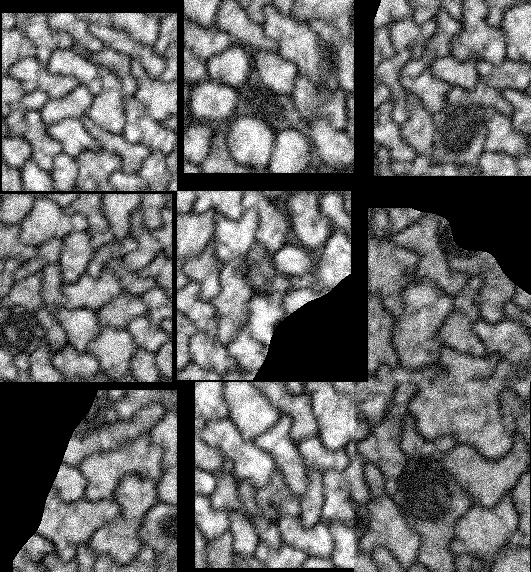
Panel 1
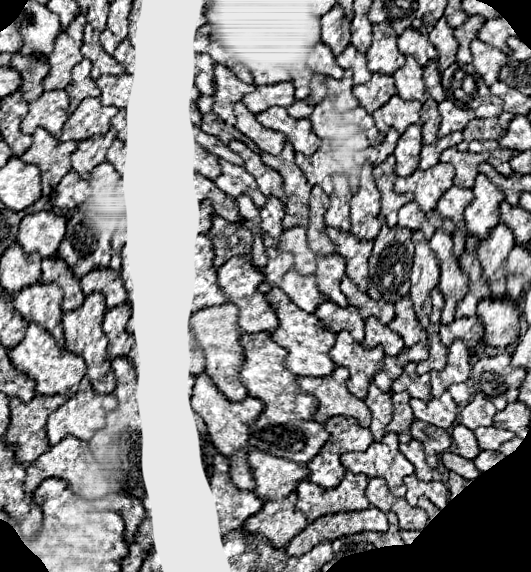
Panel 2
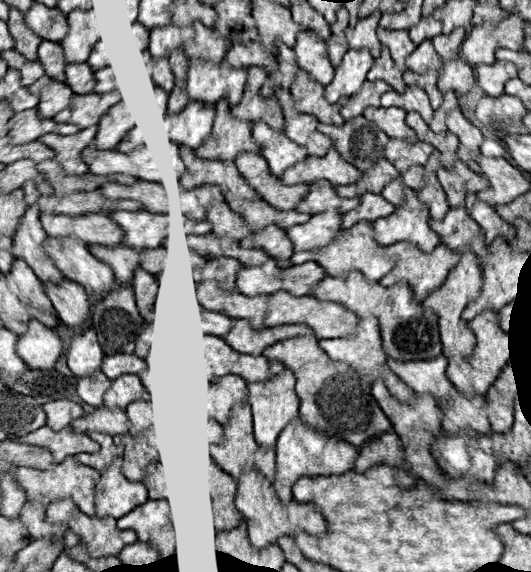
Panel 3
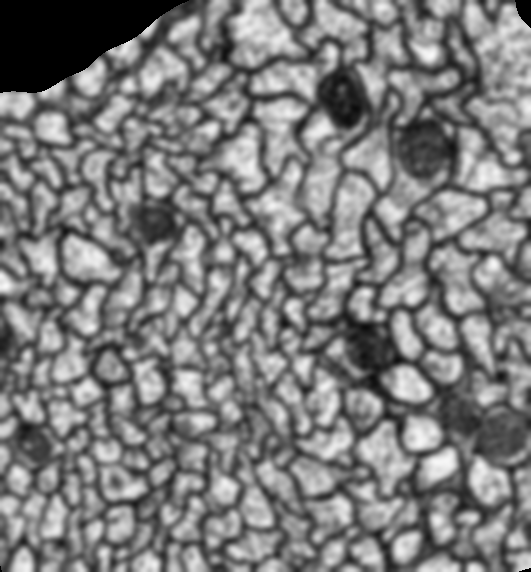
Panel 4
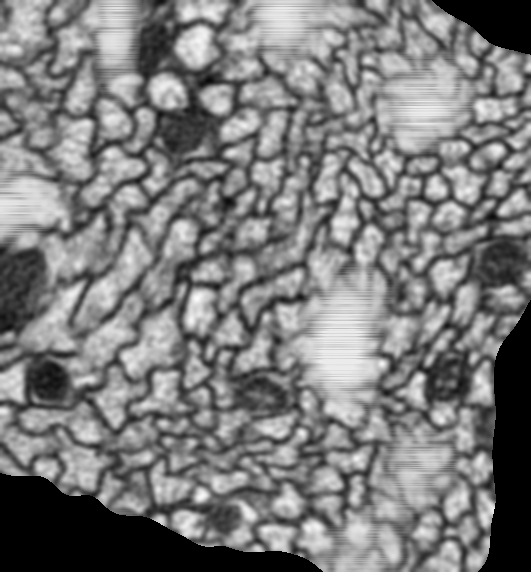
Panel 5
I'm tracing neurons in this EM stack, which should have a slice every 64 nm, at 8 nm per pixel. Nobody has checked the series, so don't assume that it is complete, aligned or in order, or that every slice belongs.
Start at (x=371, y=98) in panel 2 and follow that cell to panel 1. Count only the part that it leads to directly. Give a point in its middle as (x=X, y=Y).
(x=119, y=312)

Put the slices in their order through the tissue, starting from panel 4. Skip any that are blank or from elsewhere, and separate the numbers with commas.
4, 3, 5, 2, 1

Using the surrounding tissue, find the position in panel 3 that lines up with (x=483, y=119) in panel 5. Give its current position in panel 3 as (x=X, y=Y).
(x=7, y=40)

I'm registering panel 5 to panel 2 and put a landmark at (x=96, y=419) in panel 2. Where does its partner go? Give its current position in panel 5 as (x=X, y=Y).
(x=43, y=219)

